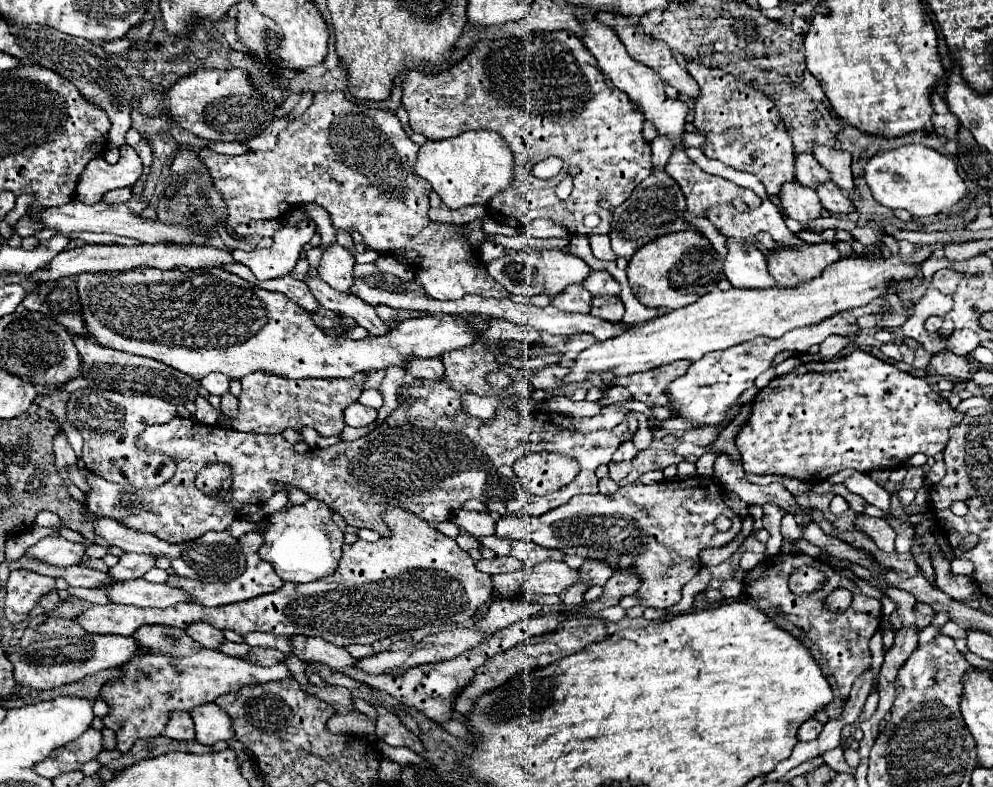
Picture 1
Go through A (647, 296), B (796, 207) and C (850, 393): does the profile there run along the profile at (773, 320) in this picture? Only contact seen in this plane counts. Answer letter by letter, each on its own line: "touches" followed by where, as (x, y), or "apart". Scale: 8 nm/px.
A: touches (691, 303)
B: apart
C: apart

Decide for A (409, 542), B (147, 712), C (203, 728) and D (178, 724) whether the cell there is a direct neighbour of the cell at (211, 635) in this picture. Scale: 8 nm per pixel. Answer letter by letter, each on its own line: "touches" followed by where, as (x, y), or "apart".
A: touches (206, 623)
B: touches (198, 642)
C: apart
D: apart

